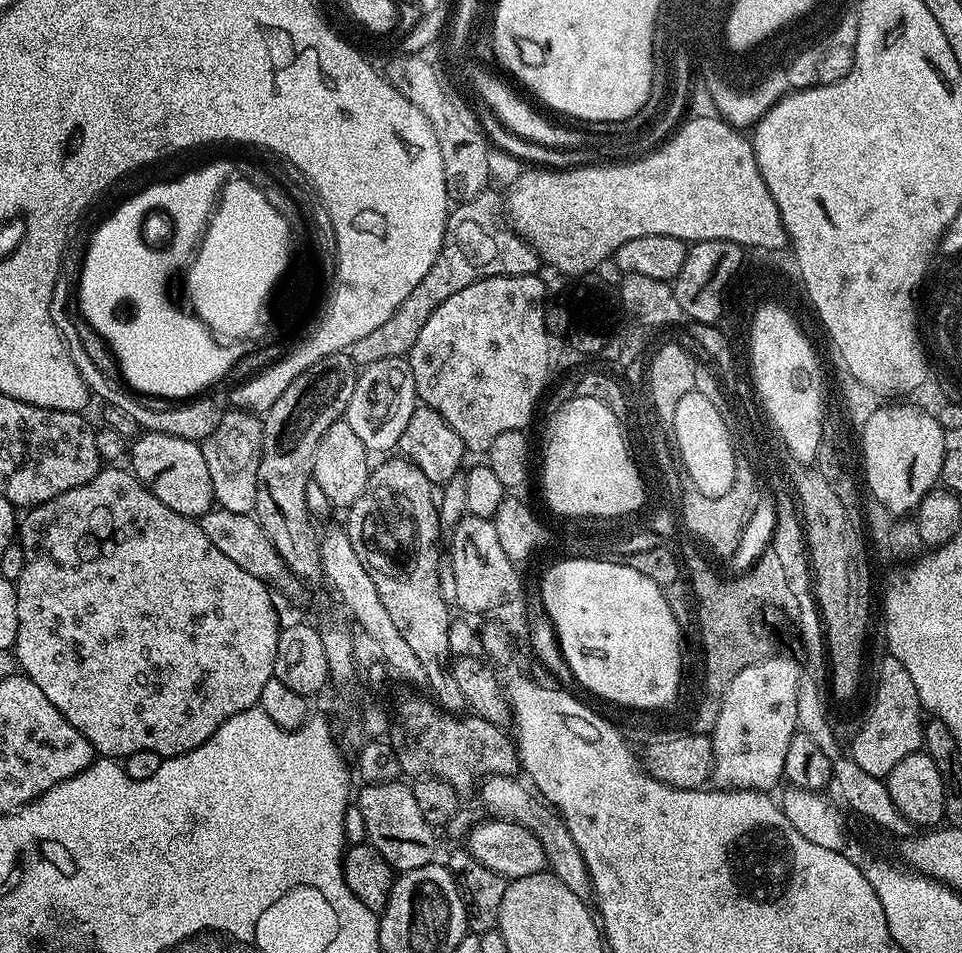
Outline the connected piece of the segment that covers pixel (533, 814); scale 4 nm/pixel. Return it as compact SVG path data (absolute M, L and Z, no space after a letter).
M494 775L485 777L484 783L479 785L481 805L497 819L511 820L519 825L526 826L528 830L542 843L543 852L546 854L548 868L552 874L562 882L566 883L578 898L585 902L592 896L592 880L589 878L589 871L586 870L585 859L581 851L570 837L569 828L555 809L546 805L531 789L525 784L522 785L517 777Z

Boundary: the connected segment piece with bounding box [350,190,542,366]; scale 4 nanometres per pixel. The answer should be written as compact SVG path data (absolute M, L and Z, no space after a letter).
M485 190L472 200L457 203L449 211L442 250L438 250L434 266L426 270L422 282L406 294L406 302L402 302L402 306L398 306L378 330L365 334L352 344L350 355L356 365L382 362L382 358L407 357L414 342L418 342L418 334L422 334L422 326L426 326L430 314L434 314L446 298L458 294L458 290L466 290L466 286L474 286L474 282L495 276L531 276L537 271L536 267L541 267L542 261L535 250L506 226L502 219L501 193L492 191Z

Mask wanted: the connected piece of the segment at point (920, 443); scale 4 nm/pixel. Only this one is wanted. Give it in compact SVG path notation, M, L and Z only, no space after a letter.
M888 402L885 408L876 406L868 412L871 423L867 435L858 436L864 451L864 474L872 496L881 509L916 510L927 492L937 487L946 451L946 433L939 419L908 402Z

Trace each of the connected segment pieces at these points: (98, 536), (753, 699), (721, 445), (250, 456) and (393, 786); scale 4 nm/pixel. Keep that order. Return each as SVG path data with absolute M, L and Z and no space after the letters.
M104 466L100 473L90 482L82 486L74 486L74 490L66 490L61 496L47 500L44 504L31 509L28 516L19 521L18 543L24 548L26 566L22 566L22 574L14 583L18 594L18 638L14 655L19 671L29 676L54 702L54 706L92 744L93 753L104 758L123 758L138 750L150 750L161 758L169 756L185 756L190 750L202 746L234 714L242 714L242 710L250 710L260 703L262 686L273 679L274 654L278 650L278 638L282 621L276 613L276 604L272 601L273 593L264 581L254 578L254 574L246 574L238 562L226 558L206 534L202 534L199 523L193 517L178 514L178 510L170 510L162 498L152 492L147 483L144 484L124 466Z
M769 654L762 660L755 660L750 666L738 670L732 681L724 688L718 700L720 713L710 733L714 762L712 763L711 783L720 790L751 788L772 790L776 783L784 780L786 750L790 738L798 731L798 664L788 656Z
M696 391L679 399L670 432L673 437L676 435L674 448L678 453L679 463L684 472L688 471L687 479L694 482L699 492L710 498L718 498L726 494L730 486L734 486L734 470L736 469L734 446L731 445L731 436L727 433L726 423L722 422L721 414L718 414L717 407L709 399Z
M239 410L225 411L218 426L200 444L202 454L206 458L206 470L210 470L212 498L219 507L234 510L234 514L252 514L256 511L258 498L258 466L262 458L262 434L264 426L259 415Z
M391 780L390 782L382 782L381 784L364 784L361 787L360 797L355 797L354 804L362 810L362 822L366 822L366 834L368 835L367 843L374 846L374 850L378 850L378 854L382 854L382 858L386 858L386 862L390 862L390 866L397 873L409 872L410 870L418 870L422 866L433 863L437 859L436 856L436 836L433 825L426 822L426 818L422 818L422 813L418 807L418 801L415 800L411 787L400 780Z

